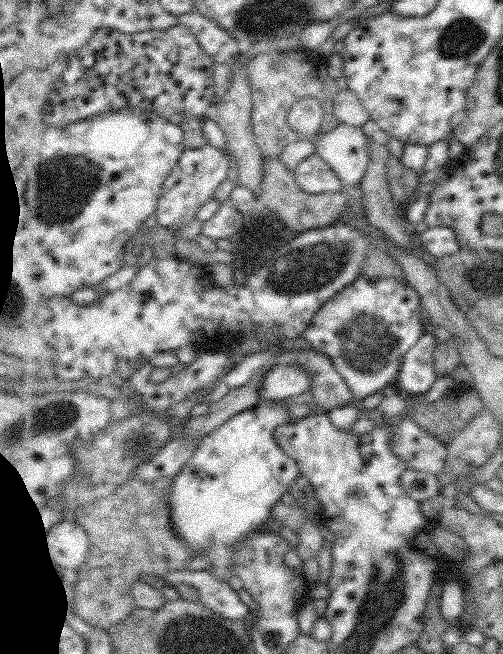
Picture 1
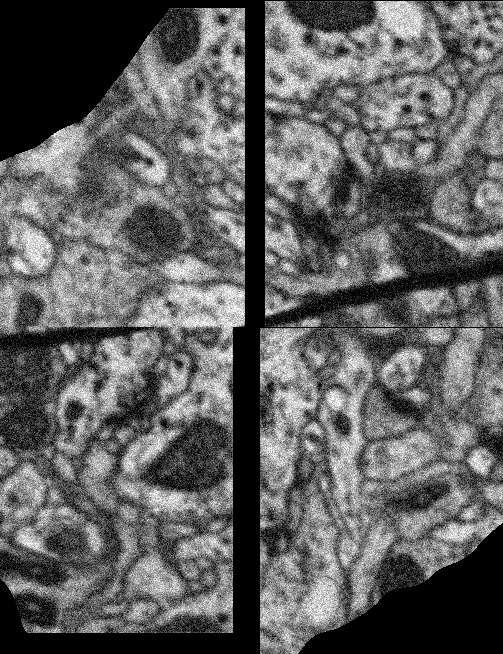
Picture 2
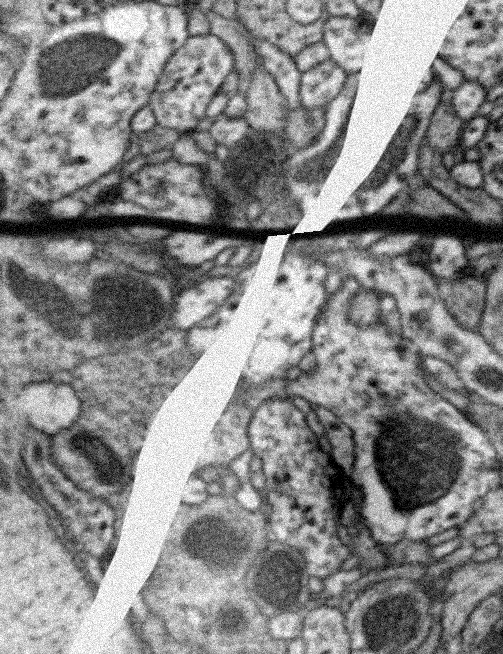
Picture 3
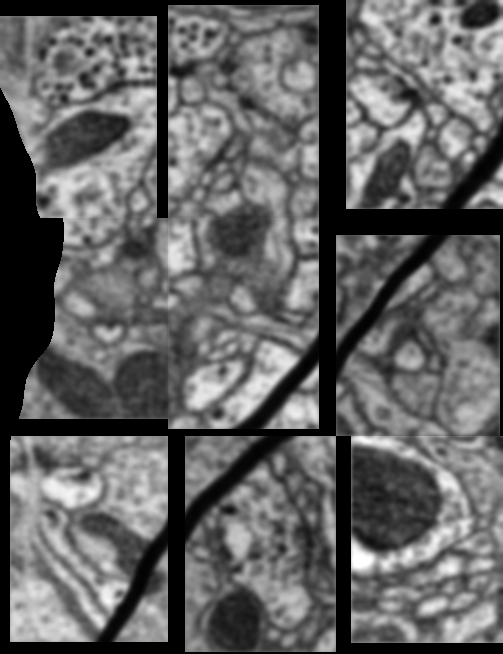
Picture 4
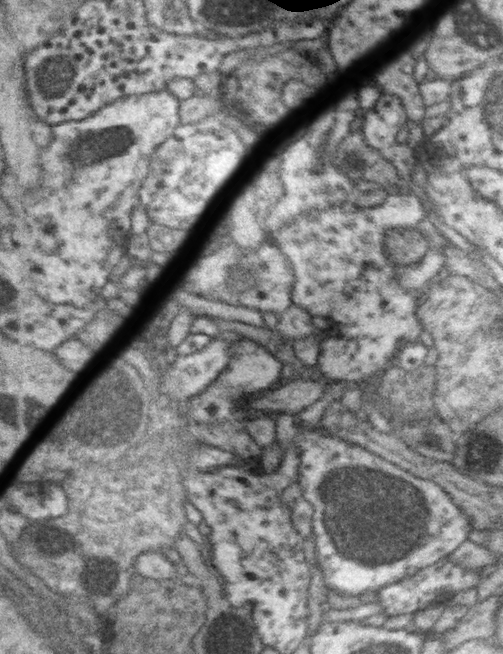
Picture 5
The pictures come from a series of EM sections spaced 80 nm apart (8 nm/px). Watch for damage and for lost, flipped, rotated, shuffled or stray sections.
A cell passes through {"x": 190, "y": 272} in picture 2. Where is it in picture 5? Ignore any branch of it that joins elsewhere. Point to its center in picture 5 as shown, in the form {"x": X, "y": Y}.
{"x": 190, "y": 375}

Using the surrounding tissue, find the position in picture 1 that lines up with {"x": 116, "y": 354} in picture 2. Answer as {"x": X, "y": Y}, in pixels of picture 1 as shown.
{"x": 260, "y": 572}

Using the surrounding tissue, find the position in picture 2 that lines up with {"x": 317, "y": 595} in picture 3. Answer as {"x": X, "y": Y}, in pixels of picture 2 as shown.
{"x": 43, "y": 466}

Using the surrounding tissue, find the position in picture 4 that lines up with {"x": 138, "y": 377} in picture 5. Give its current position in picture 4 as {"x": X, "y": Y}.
{"x": 168, "y": 380}

